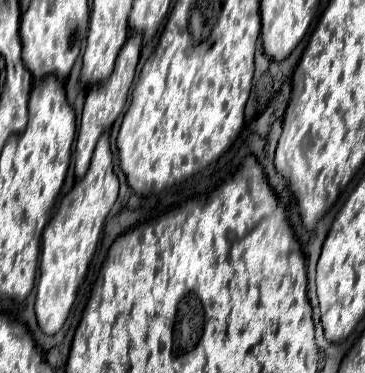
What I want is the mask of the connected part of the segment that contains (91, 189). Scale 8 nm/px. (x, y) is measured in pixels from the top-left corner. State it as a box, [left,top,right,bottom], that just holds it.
[35,132,119,334]

